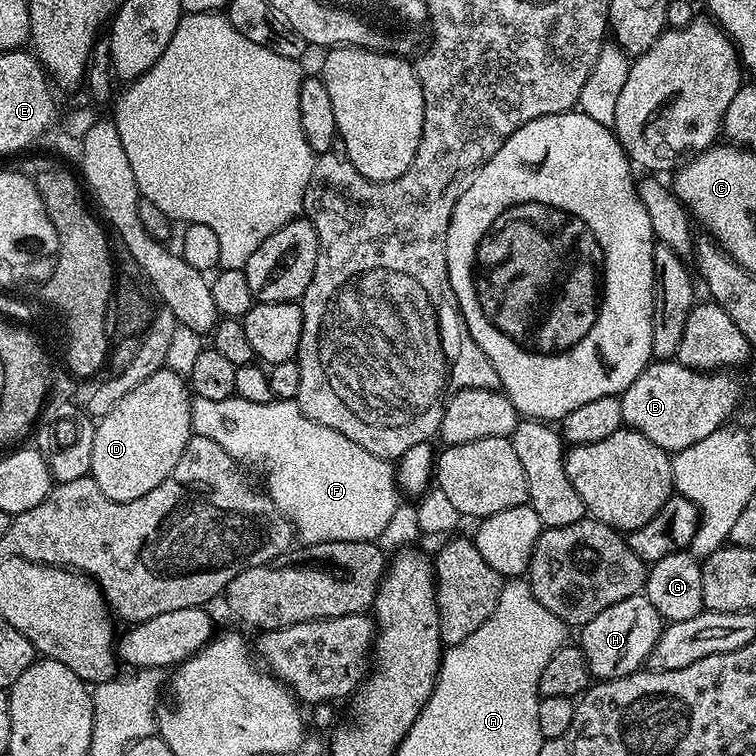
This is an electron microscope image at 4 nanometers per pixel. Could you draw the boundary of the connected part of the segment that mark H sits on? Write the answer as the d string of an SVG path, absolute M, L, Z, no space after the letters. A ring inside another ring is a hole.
M643 594L622 598L622 602L606 606L602 614L594 614L594 618L590 618L590 622L579 629L578 646L584 652L589 673L601 681L617 680L641 671L654 650L664 625L665 621L660 619L658 610L654 610L654 602L650 602Z

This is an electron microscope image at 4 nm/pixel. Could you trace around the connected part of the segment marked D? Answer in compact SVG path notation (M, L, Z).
M167 366L160 368L150 378L134 386L128 394L112 410L99 417L92 447L92 471L94 482L98 482L98 490L106 494L114 502L134 502L134 498L142 498L142 494L150 494L158 482L172 475L174 466L178 466L178 458L193 436L192 402L194 396L190 385L179 372L172 372Z

